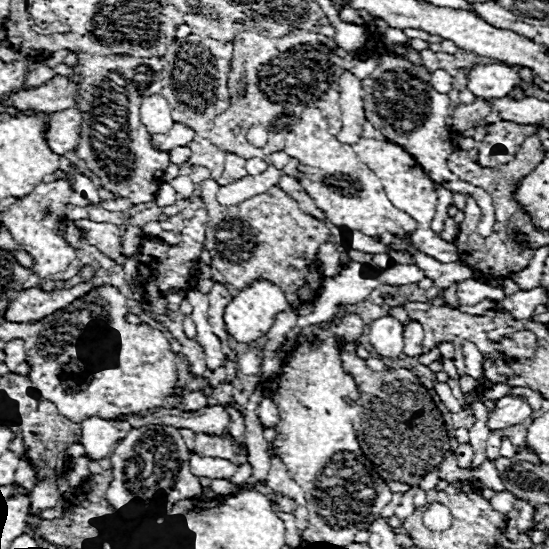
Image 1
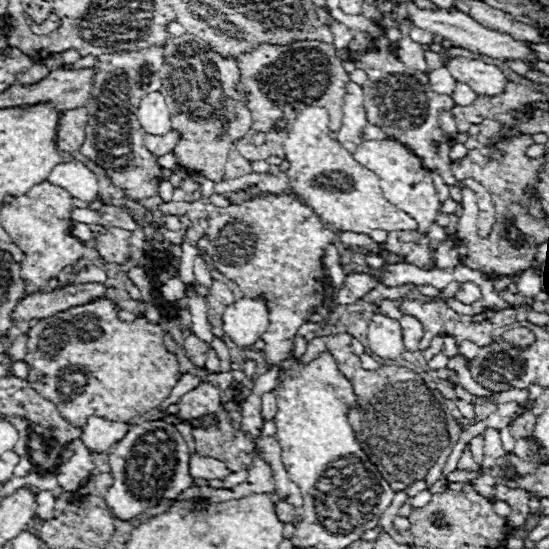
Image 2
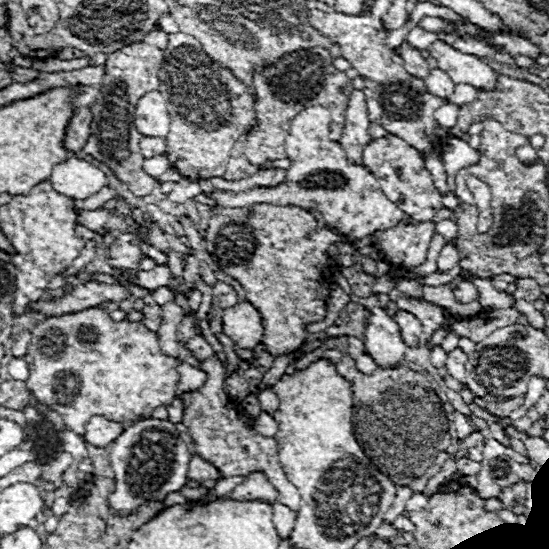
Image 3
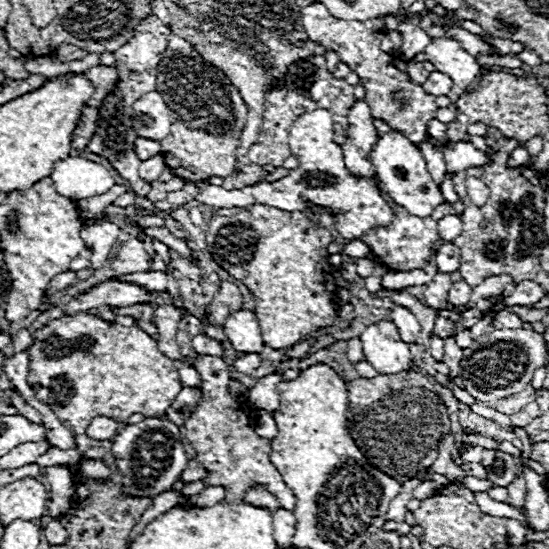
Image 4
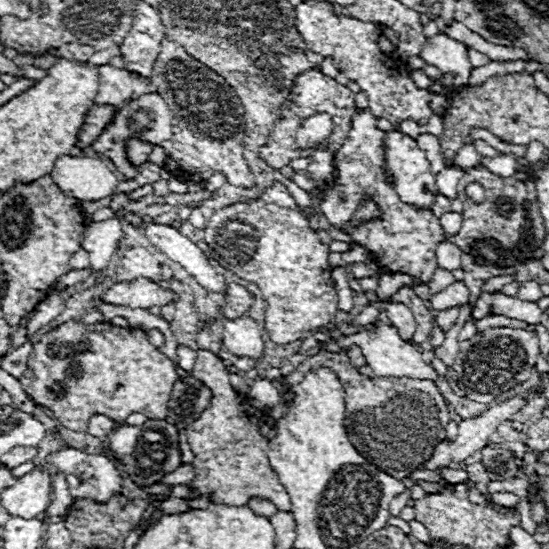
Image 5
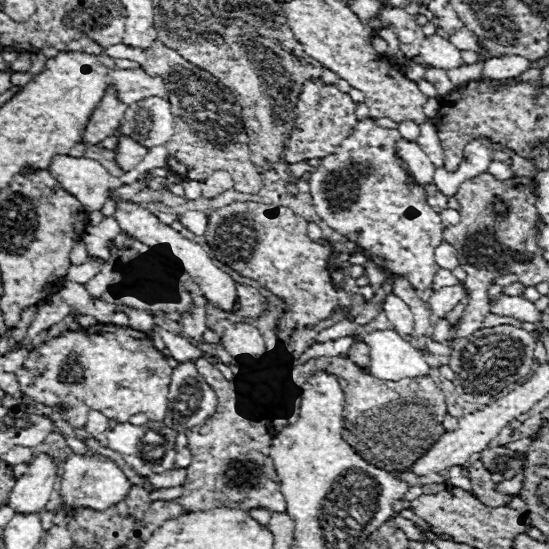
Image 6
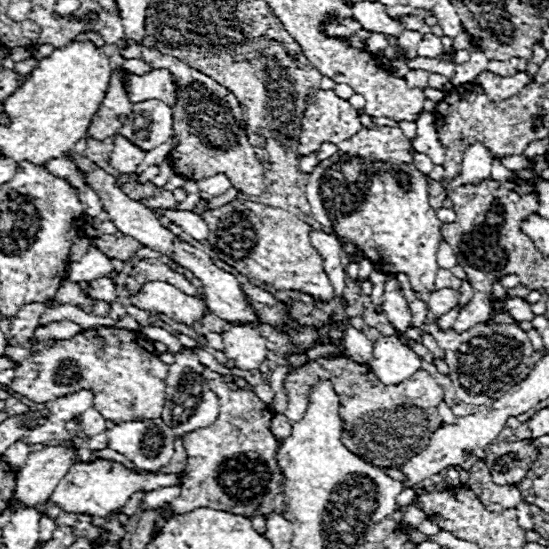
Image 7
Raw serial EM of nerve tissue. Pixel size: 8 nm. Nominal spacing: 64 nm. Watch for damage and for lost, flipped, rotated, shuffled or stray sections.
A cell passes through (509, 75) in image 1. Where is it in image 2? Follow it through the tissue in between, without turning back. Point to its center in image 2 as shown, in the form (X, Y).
(486, 80)

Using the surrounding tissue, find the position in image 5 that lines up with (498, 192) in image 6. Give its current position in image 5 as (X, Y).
(498, 192)

